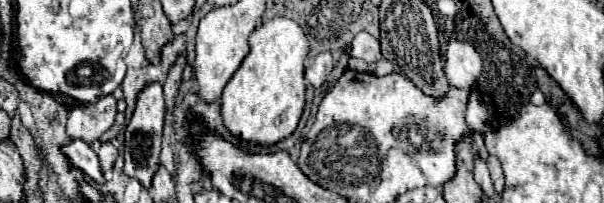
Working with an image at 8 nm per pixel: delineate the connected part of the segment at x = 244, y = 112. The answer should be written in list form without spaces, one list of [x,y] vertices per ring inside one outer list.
[[[285,16],[263,22],[249,36],[249,54],[227,82],[221,96],[221,116],[231,134],[253,144],[275,144],[293,134],[305,106],[303,62],[309,40],[303,28]]]

